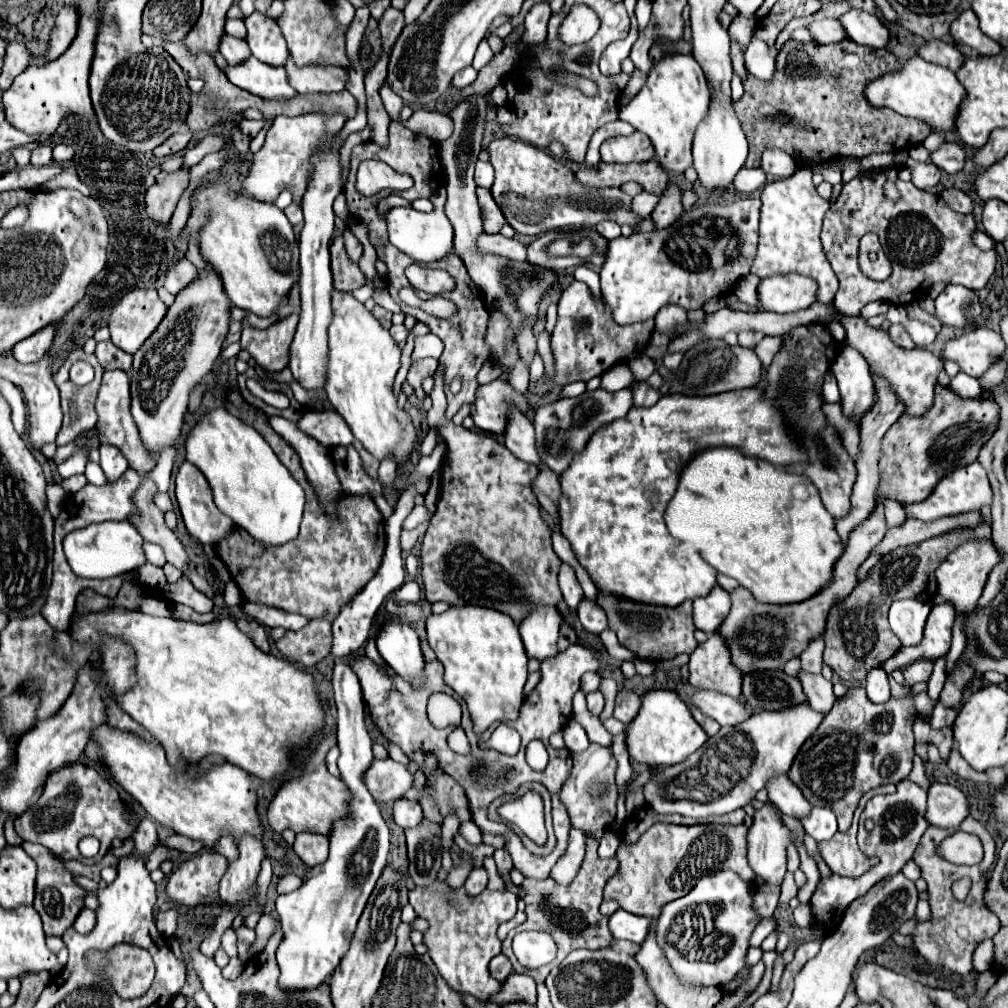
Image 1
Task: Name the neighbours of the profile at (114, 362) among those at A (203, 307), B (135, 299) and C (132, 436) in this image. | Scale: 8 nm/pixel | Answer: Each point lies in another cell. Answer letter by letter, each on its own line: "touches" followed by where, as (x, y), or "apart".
A: touches (131, 364)
B: touches (120, 348)
C: touches (116, 369)

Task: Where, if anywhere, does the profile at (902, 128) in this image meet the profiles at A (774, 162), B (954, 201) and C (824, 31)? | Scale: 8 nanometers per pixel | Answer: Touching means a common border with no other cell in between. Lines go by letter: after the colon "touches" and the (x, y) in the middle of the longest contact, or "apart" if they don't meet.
A: touches (782, 150)
B: apart
C: touches (832, 42)

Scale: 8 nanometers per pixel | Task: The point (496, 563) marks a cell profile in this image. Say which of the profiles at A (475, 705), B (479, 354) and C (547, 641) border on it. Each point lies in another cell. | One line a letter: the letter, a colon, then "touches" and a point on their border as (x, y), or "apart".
A: touches (488, 607)
B: touches (444, 390)
C: touches (532, 609)

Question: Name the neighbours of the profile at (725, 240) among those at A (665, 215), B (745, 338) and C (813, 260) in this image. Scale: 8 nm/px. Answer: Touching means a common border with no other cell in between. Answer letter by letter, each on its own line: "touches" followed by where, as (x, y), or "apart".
A: touches (671, 223)
B: apart
C: touches (758, 233)

